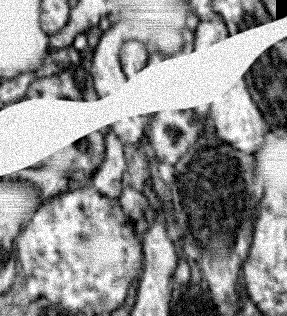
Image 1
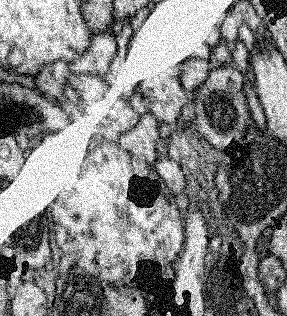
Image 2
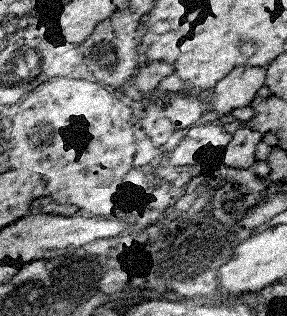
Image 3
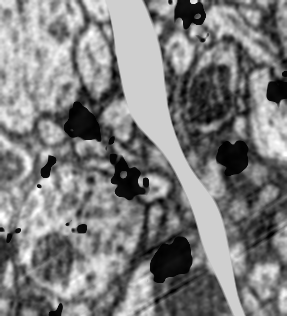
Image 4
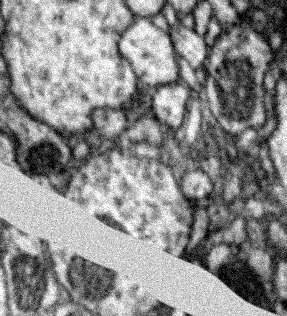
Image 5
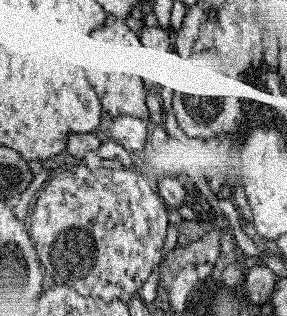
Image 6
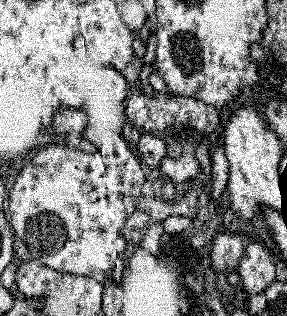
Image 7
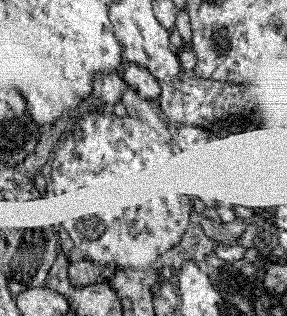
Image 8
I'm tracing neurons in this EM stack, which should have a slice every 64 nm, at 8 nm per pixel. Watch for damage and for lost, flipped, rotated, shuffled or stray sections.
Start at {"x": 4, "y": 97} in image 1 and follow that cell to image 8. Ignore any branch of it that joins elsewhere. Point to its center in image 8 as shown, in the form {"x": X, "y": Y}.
{"x": 109, "y": 88}

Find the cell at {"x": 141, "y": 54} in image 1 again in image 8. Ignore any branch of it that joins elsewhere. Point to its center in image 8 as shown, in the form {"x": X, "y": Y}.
{"x": 165, "y": 11}

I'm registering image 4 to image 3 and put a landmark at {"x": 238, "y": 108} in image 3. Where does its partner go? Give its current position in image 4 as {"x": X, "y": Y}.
{"x": 106, "y": 60}

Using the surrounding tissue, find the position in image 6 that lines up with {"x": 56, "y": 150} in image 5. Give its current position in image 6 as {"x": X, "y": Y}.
{"x": 22, "y": 171}

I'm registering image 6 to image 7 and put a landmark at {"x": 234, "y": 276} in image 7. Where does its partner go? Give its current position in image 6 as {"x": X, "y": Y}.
{"x": 268, "y": 306}

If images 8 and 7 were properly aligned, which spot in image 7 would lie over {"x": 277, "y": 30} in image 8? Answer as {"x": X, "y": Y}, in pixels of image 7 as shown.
{"x": 247, "y": 50}

